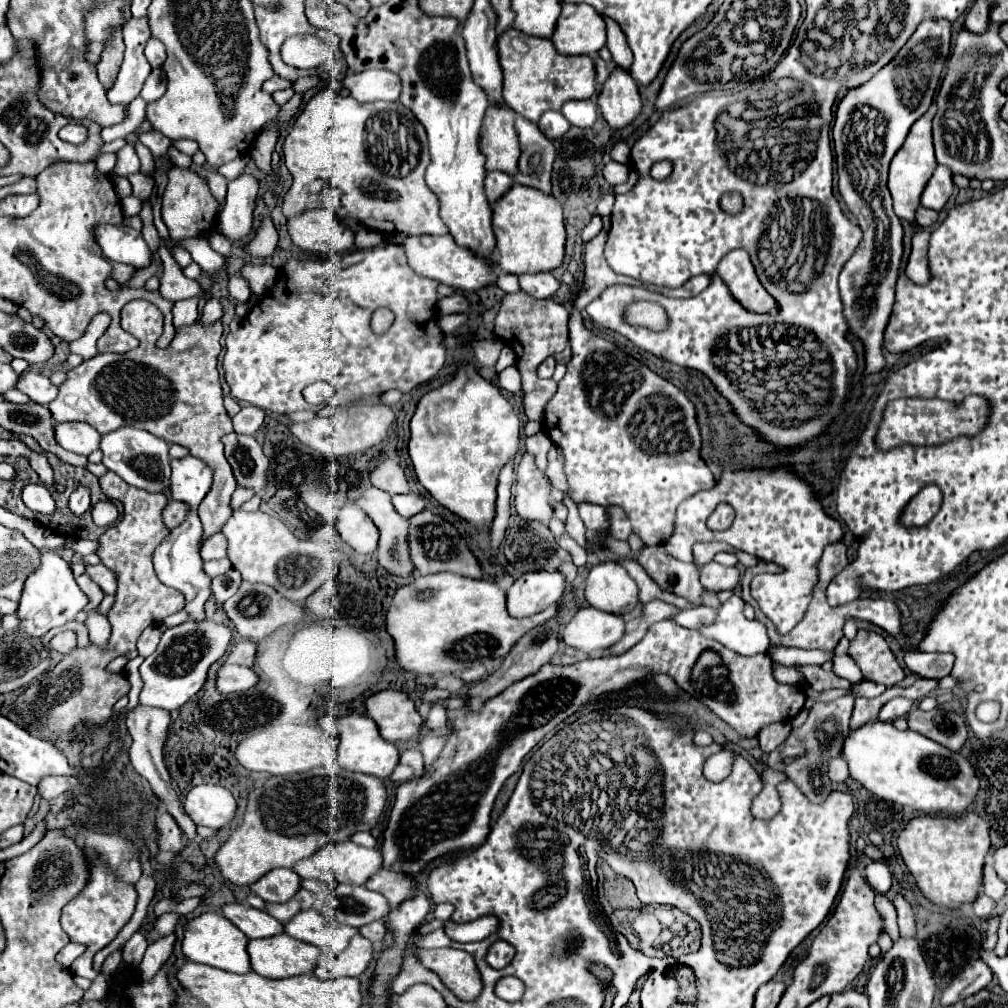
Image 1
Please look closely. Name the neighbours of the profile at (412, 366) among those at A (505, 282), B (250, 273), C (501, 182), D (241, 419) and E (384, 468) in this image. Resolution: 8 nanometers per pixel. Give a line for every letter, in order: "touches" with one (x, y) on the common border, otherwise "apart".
A: apart
B: touches (274, 284)
C: apart
D: touches (256, 406)
E: apart

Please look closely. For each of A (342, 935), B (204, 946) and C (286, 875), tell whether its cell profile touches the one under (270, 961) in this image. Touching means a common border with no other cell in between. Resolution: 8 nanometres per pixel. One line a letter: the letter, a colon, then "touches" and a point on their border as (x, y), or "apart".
A: touches (300, 940)
B: touches (248, 955)
C: apart

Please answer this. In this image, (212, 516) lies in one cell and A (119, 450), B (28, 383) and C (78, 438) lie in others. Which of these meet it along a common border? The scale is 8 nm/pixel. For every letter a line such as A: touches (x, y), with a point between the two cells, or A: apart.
A: touches (140, 429)
B: touches (55, 397)
C: touches (81, 421)

